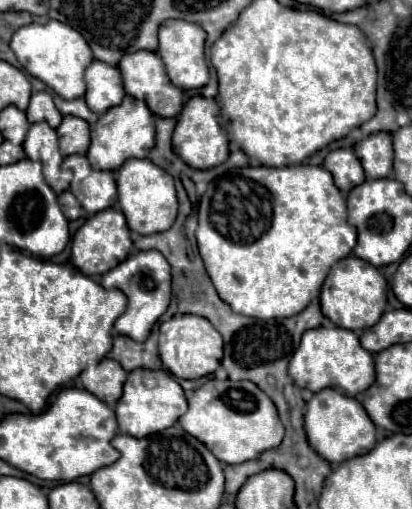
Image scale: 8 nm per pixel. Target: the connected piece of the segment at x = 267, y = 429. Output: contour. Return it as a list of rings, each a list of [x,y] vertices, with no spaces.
[[[212,379],[208,383],[204,383],[202,387],[198,387],[190,397],[188,397],[188,411],[178,419],[178,423],[198,441],[202,441],[210,453],[214,453],[214,457],[222,463],[244,463],[250,459],[256,459],[262,451],[278,447],[282,437],[284,437],[284,425],[278,417],[276,405],[270,401],[270,397],[258,389],[254,383],[250,381],[218,381]]]

